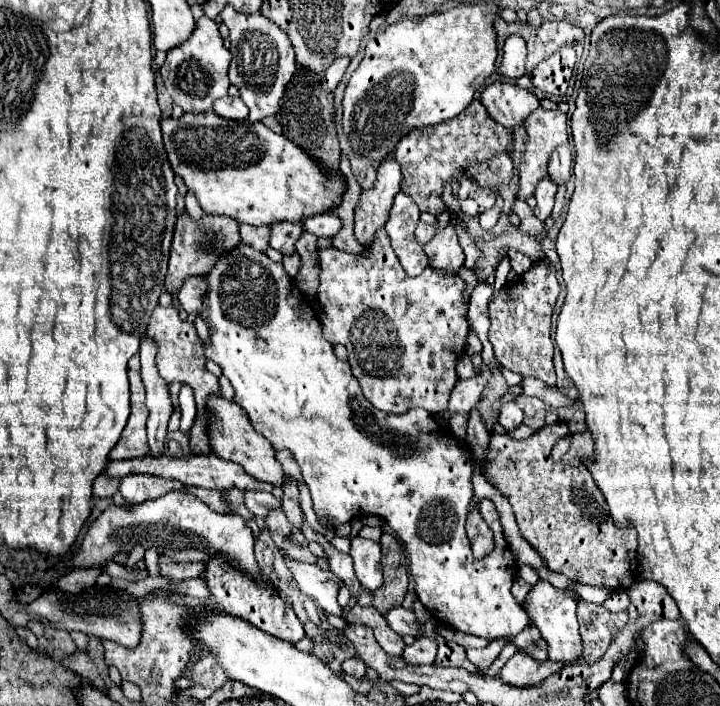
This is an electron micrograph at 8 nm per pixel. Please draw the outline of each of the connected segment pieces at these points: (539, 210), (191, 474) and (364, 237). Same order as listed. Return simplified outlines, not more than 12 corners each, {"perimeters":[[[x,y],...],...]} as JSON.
{"perimeters":[[[550,177],[538,183],[536,215],[540,221],[550,217],[556,185]],[[210,455],[110,461],[106,477],[150,473],[204,489],[274,485]],[[378,165],[374,187],[356,207],[354,235],[372,245],[400,193],[400,165]]]}

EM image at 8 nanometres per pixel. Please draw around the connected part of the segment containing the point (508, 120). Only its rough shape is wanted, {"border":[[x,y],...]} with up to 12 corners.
{"border":[[492,83],[482,91],[490,117],[522,127],[540,107],[536,95]]}

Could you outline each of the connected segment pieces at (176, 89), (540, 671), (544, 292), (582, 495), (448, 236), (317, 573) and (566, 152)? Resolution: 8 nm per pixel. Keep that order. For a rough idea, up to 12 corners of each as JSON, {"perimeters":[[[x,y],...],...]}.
{"perimeters":[[[216,23],[168,51],[160,75],[176,105],[204,113],[226,97],[230,51]],[[526,653],[506,661],[498,677],[508,685],[534,687],[562,665],[538,663]],[[534,263],[490,299],[502,367],[556,383],[550,317],[560,287]],[[566,423],[492,435],[486,479],[548,569],[612,591],[636,579]],[[452,225],[426,245],[428,265],[458,273],[464,251]],[[286,561],[304,595],[322,611],[342,615],[340,579],[310,563]],[[562,145],[550,155],[548,175],[566,187],[572,153]]]}

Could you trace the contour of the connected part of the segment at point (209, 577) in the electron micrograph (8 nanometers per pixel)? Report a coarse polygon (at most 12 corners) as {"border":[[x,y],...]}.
{"border":[[220,557],[204,581],[216,603],[290,643],[304,625],[280,597]]}

